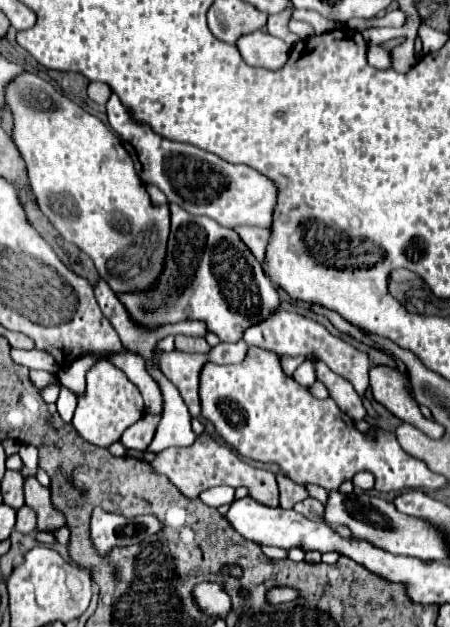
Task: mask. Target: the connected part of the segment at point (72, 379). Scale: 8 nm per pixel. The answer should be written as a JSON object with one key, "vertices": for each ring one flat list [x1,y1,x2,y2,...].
{"vertices":[[83,355,83,357,75,359,71,365,61,367,57,373,61,385,71,389,75,395,79,395,85,389,85,375,97,363,97,359,101,359,101,357,99,355]]}

